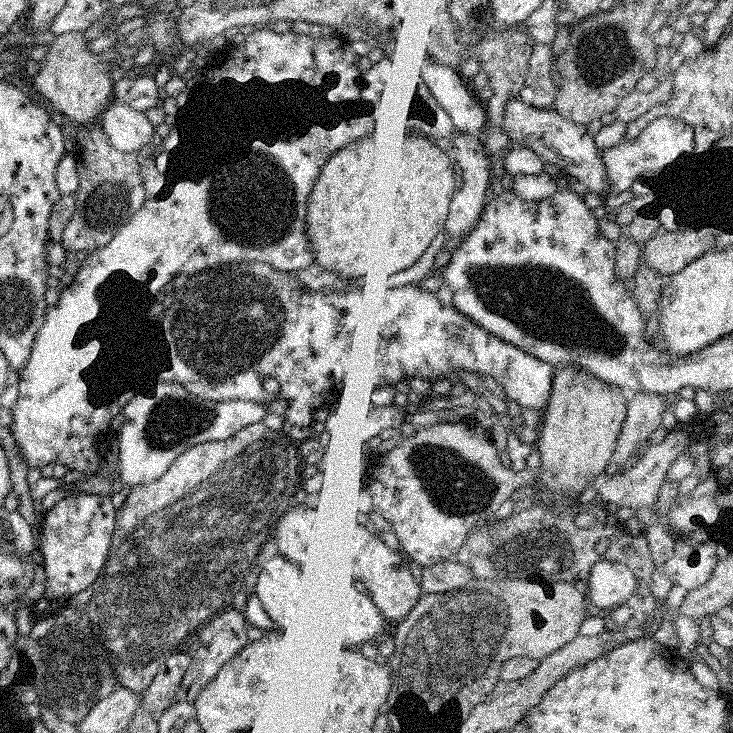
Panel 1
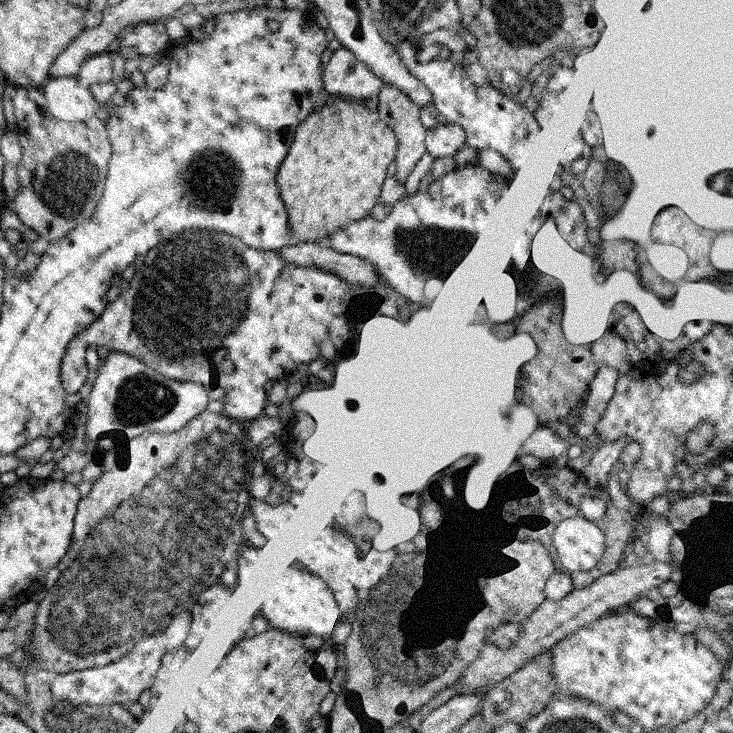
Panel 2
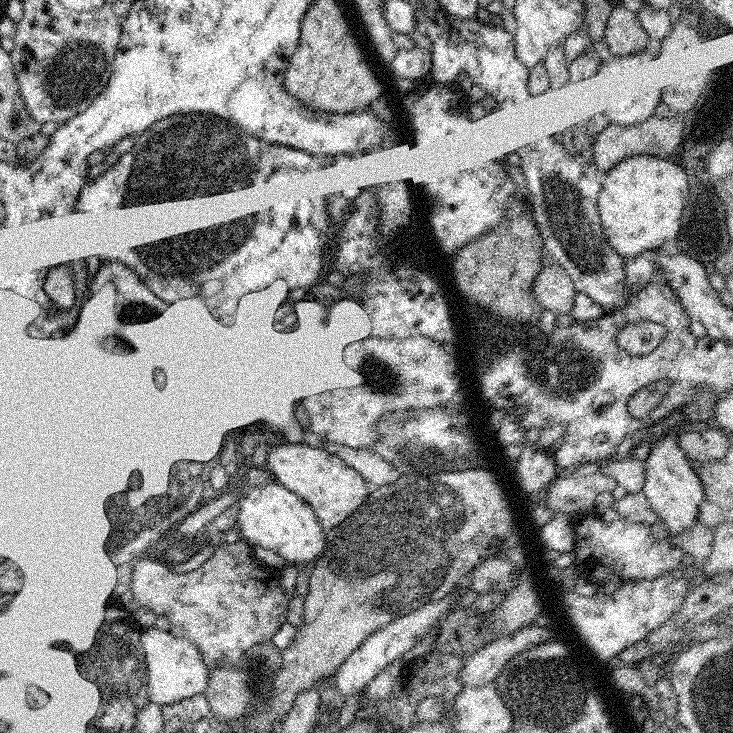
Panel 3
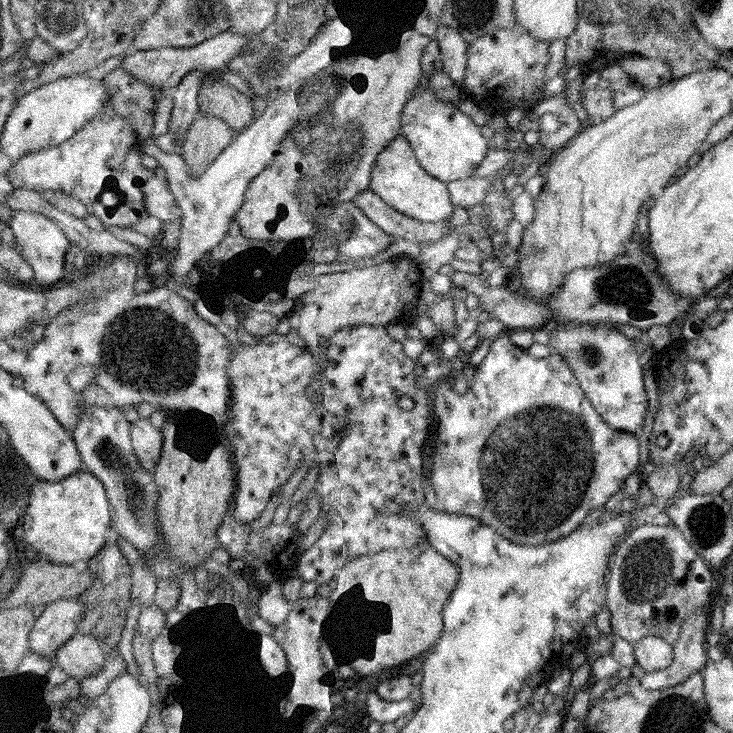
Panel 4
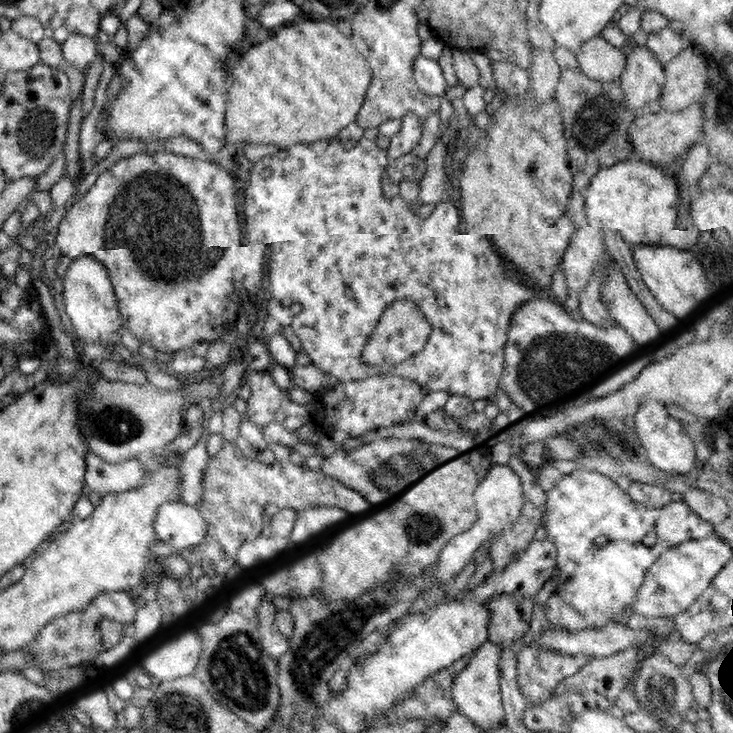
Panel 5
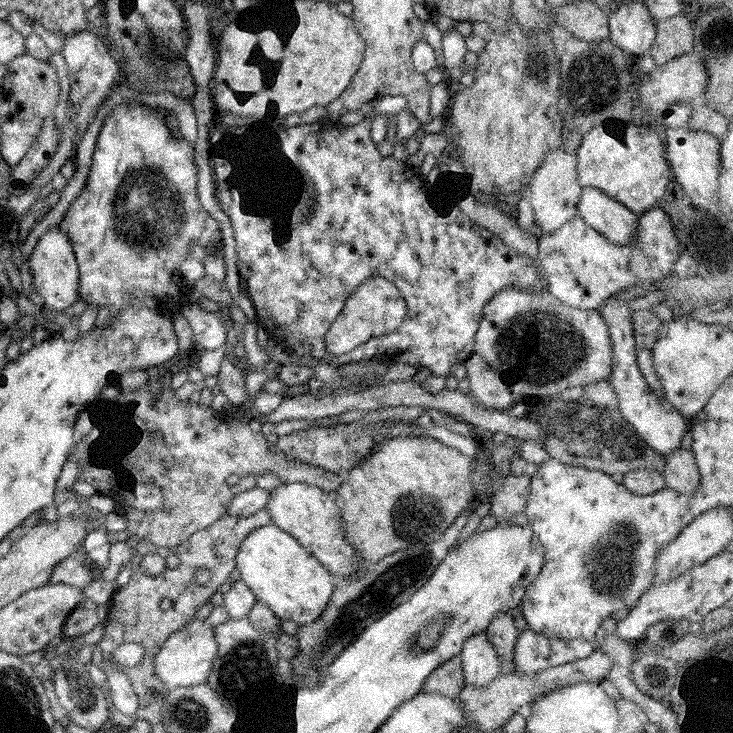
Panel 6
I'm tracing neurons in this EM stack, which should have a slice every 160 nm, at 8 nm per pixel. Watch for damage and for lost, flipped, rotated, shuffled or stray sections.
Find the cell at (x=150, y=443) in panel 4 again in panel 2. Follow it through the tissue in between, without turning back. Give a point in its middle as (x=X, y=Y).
(x=608, y=350)

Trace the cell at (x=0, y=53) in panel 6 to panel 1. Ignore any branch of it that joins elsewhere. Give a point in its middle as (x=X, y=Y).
(x=128, y=128)

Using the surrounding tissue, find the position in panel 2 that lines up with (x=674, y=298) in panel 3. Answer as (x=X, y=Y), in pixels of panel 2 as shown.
(x=717, y=331)

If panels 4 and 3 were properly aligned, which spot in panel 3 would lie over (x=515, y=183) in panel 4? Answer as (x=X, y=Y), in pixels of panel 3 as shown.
(x=213, y=492)

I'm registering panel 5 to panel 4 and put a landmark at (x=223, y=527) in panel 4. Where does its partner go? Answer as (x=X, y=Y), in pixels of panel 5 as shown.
(x=470, y=200)

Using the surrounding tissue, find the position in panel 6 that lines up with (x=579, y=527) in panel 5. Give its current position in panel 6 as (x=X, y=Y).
(x=570, y=518)

